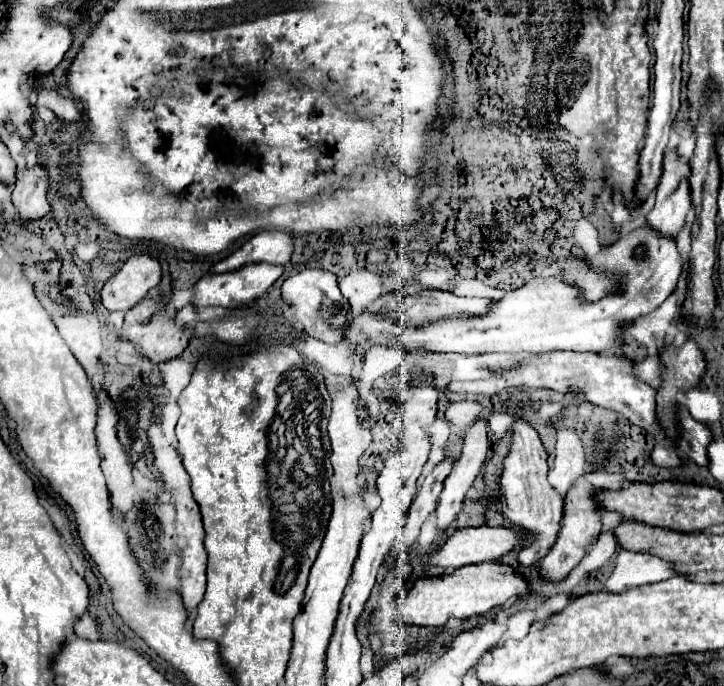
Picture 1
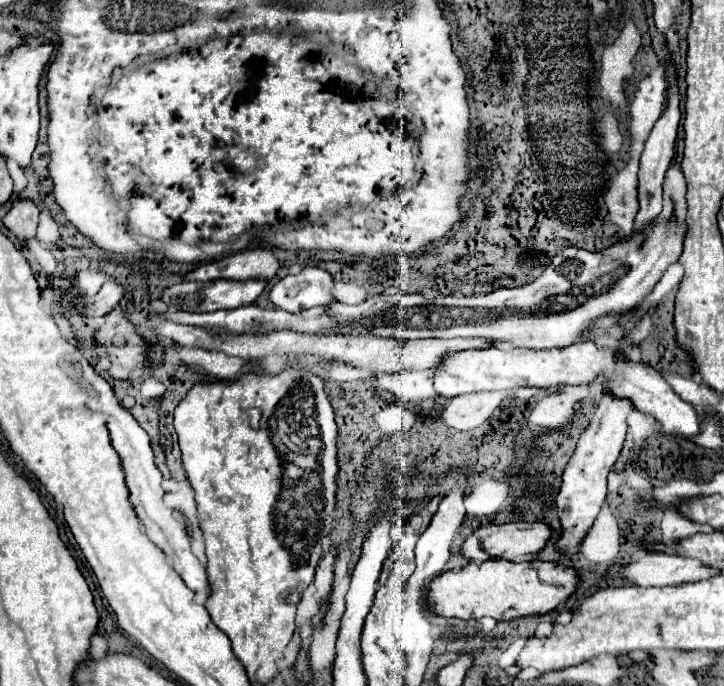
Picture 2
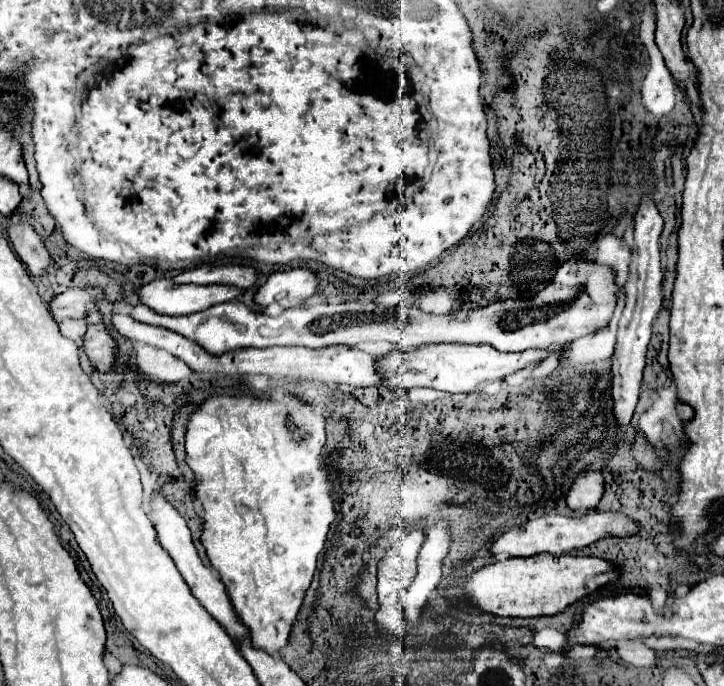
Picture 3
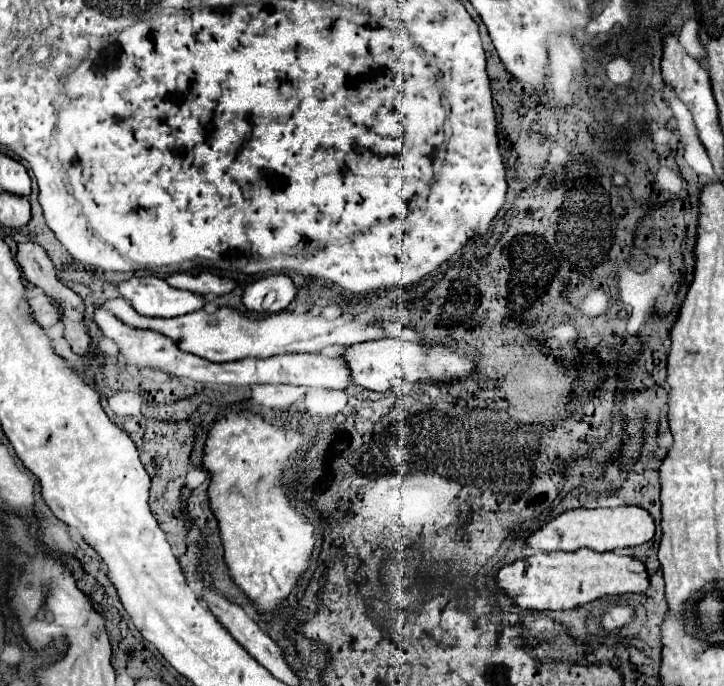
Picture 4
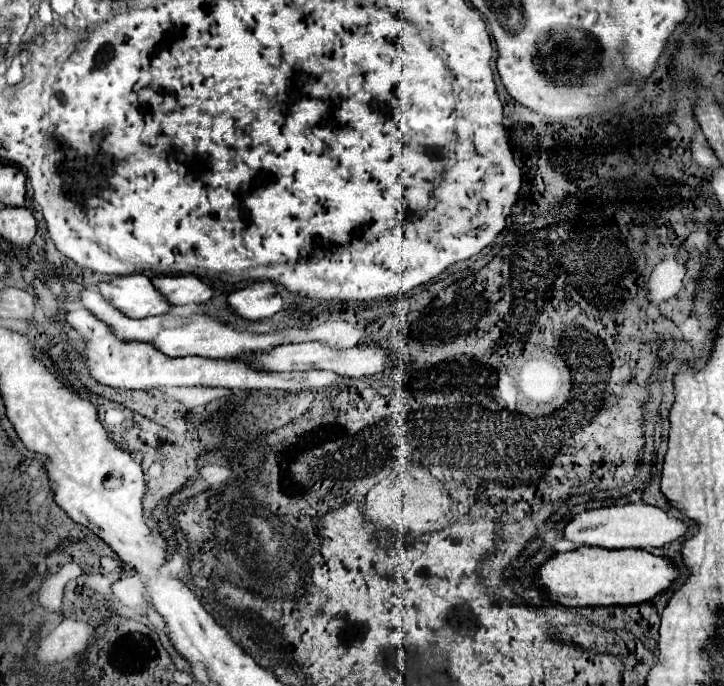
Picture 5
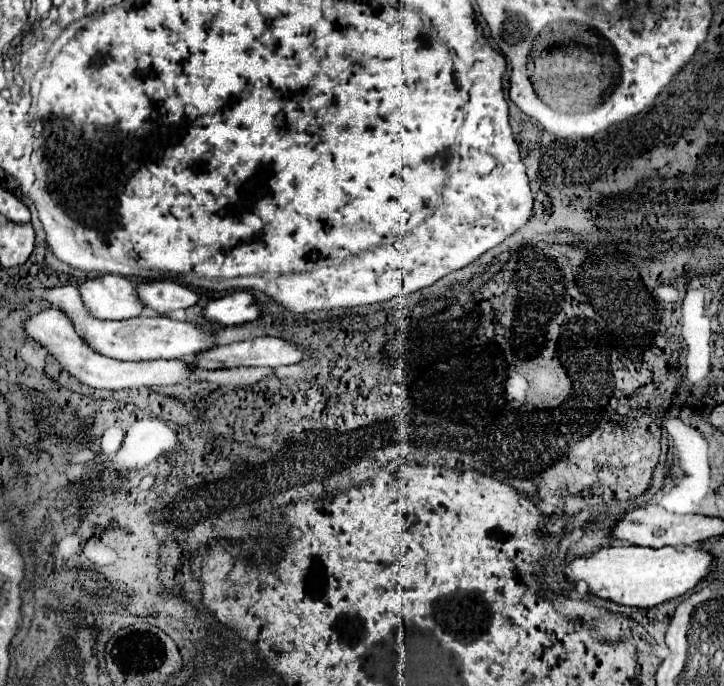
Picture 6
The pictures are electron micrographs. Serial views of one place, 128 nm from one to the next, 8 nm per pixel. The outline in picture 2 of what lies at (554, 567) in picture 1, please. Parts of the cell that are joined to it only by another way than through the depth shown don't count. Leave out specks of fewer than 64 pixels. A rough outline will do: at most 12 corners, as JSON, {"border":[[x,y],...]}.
{"border":[[604,394],[556,498],[556,550],[578,552],[606,498],[630,400]]}

